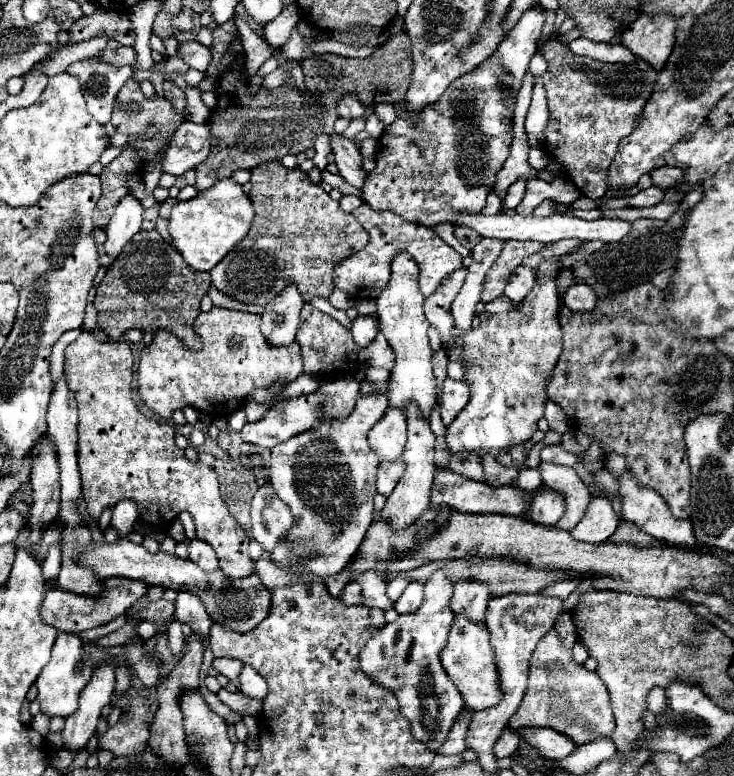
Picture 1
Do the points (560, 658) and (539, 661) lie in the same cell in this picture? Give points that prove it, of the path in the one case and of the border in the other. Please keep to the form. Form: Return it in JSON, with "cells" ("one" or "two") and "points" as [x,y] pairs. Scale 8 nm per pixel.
{"cells":"one","points":[[551,655]]}

